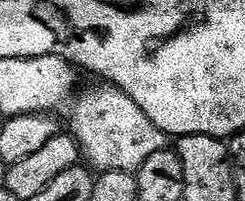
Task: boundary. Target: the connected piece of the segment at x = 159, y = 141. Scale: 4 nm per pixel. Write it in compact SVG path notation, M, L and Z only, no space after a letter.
M106 83L103 89L94 89L70 113L68 132L78 142L84 161L91 170L98 173L108 171L128 171L137 174L144 162L156 151L168 148L168 135L124 95L124 91L115 89Z

